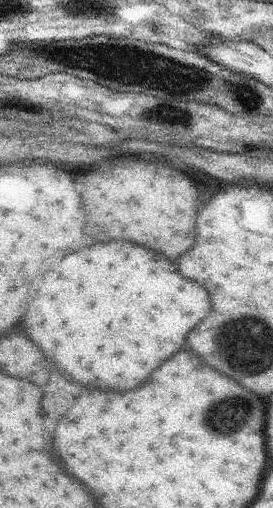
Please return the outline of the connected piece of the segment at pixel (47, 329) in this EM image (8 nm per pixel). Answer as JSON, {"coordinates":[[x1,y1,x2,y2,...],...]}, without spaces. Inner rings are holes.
{"coordinates":[[111,241,111,243,105,243,105,245,91,245,79,253,73,253,73,255,67,255,53,271,47,273,47,277,43,279,39,291,35,293,29,309,27,309,27,315,23,319,23,327,25,327,25,333,27,337,43,351,45,357,49,357,53,363,59,365,59,369,75,383,83,385,83,387,93,387,93,389,101,389,101,391,129,391,129,389,135,389,139,387,141,383,145,383,149,379,149,375,161,367,167,359,171,359,185,343,189,331,193,327,197,327,201,323,203,317,207,317,211,311,211,303,209,303,209,293,203,291,203,287,199,287,199,283,193,283,193,281,187,281,183,277,179,277,175,265,163,257,159,257,157,253,153,251,145,251,143,247,137,247,137,245,131,245,131,243,119,243,119,241]]}

